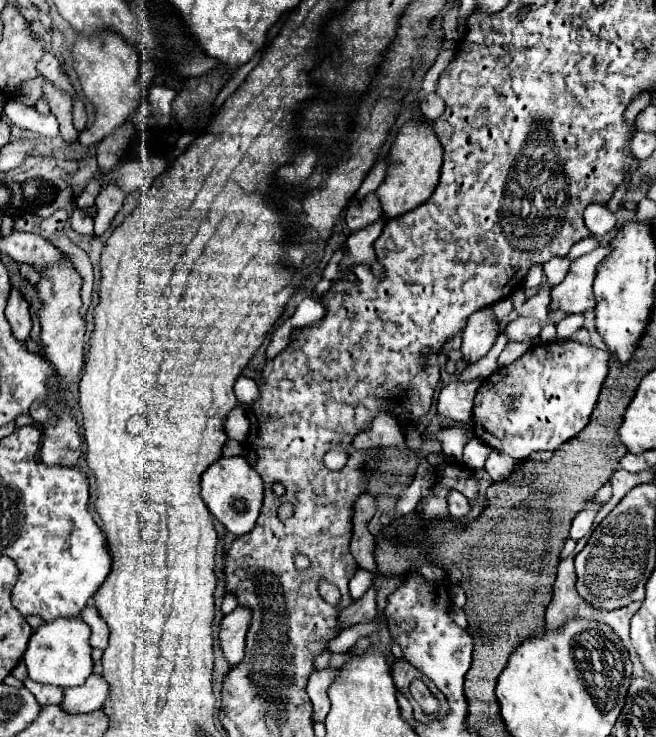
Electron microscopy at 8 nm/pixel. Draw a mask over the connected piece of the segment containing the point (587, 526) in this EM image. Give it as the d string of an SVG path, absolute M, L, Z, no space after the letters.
M588 498L586 506L576 514L576 518L572 520L572 530L570 530L570 538L580 540L584 536L592 534L592 522L596 518L596 514L600 512L602 504L596 502L596 498Z

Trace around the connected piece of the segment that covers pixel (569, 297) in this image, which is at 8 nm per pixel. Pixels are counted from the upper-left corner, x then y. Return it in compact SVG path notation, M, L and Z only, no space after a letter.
M596 248L590 254L576 258L566 278L550 290L550 310L564 310L566 314L580 314L592 310L596 304L592 284L596 266L608 256L608 248Z

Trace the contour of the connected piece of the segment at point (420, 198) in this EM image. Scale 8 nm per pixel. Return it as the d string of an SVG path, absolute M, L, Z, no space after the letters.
M406 122L390 146L386 180L376 190L384 216L396 218L396 216L406 214L406 212L418 208L420 204L424 204L432 196L432 192L438 184L440 168L442 168L442 146L440 146L436 134L424 122L422 124Z

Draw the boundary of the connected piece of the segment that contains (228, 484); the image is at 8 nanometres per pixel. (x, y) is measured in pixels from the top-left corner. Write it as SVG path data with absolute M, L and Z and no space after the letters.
M244 456L218 458L202 474L202 500L206 502L210 514L216 516L228 532L242 536L250 532L256 524L264 500L264 484L260 474L252 468L252 464Z

